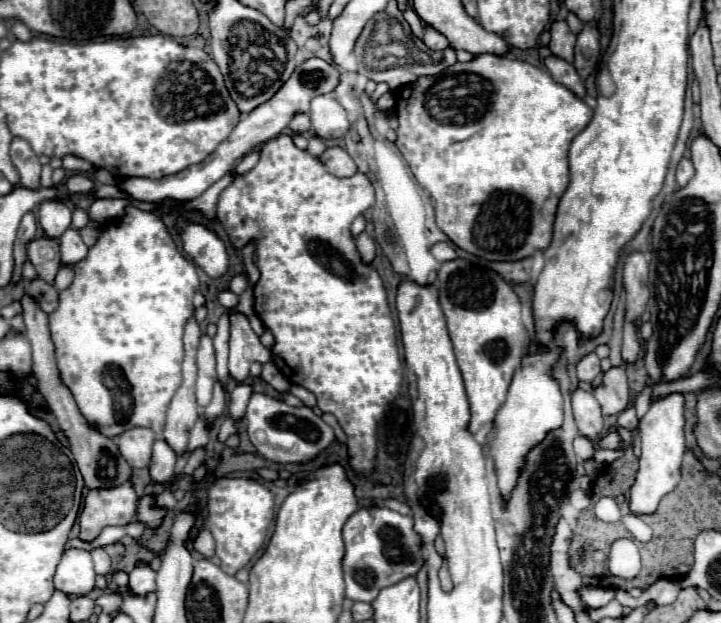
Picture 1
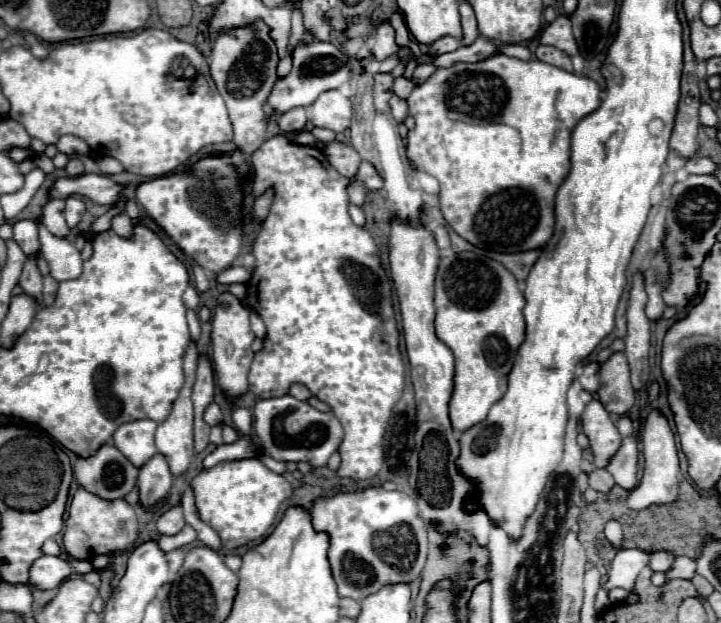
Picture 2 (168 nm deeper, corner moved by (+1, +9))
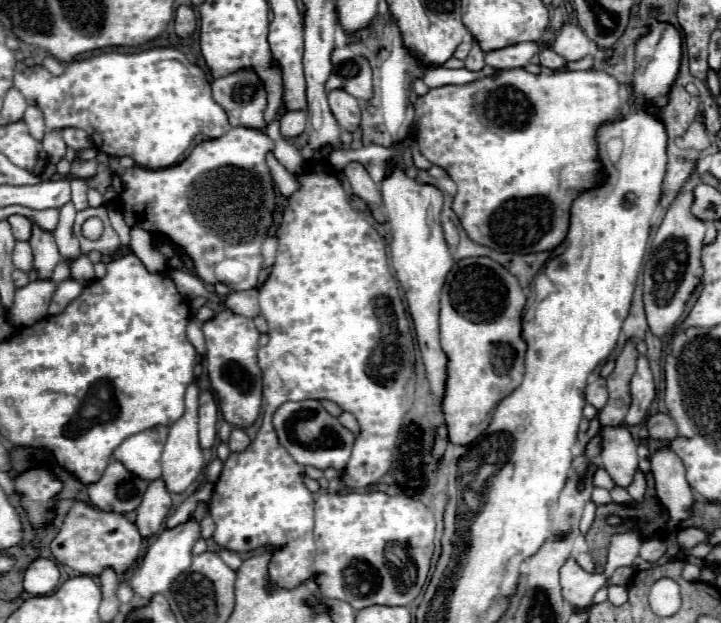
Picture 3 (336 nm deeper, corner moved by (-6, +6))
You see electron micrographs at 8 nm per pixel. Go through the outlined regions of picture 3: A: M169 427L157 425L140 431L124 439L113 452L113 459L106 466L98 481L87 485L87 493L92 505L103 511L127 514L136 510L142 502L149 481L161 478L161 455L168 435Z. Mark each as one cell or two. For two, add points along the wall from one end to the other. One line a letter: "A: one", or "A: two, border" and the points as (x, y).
A: two, border (113, 459), (116, 458), (134, 474), (148, 481)

